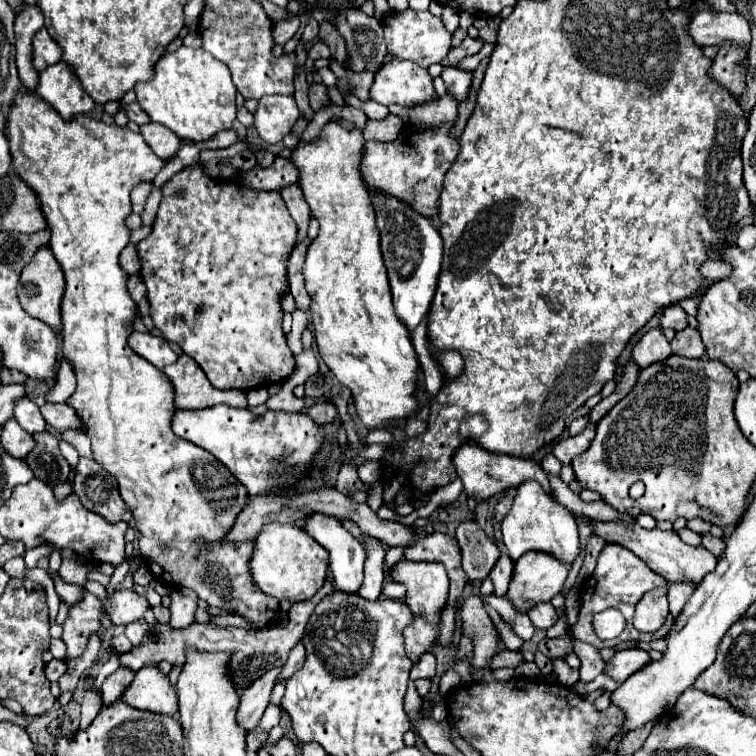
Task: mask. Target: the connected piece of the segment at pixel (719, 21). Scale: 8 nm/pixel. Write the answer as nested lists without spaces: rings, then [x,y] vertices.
[[[700,9],[692,17],[688,33],[700,47],[722,43],[750,45],[750,25],[740,13],[716,13]]]

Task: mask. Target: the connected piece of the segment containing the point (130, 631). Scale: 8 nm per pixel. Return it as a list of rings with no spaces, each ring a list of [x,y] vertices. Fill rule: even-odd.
[[[142,619],[142,621],[136,621],[134,625],[126,625],[124,635],[130,639],[132,647],[140,647],[144,643],[144,637],[148,631],[150,631],[150,625]]]

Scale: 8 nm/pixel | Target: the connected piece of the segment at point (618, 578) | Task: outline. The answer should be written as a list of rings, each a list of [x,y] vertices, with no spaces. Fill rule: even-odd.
[[[608,543],[600,557],[598,557],[598,565],[596,565],[596,571],[594,575],[590,577],[590,581],[586,583],[586,589],[584,589],[584,595],[582,595],[582,607],[580,607],[580,615],[578,615],[578,621],[576,625],[570,627],[572,635],[584,643],[590,643],[598,649],[604,649],[604,647],[616,647],[618,643],[622,641],[652,641],[652,639],[658,639],[658,637],[666,637],[672,629],[672,625],[676,623],[678,615],[682,613],[686,601],[690,599],[690,595],[694,593],[694,585],[690,583],[682,583],[682,585],[666,585],[666,581],[662,581],[662,577],[658,577],[640,557],[636,557],[634,553],[630,553],[628,549],[620,547],[620,545],[614,545],[614,543]],[[656,587],[666,587],[668,589],[668,601],[670,601],[670,615],[666,619],[666,623],[656,631],[656,633],[638,633],[632,625],[632,615],[634,615],[634,607],[636,603],[642,599],[642,595],[646,591],[652,591]],[[604,609],[618,609],[624,617],[626,617],[626,629],[620,637],[616,637],[614,641],[602,641],[596,637],[594,633],[594,627],[592,627],[592,617],[594,613],[598,611],[604,611]]]

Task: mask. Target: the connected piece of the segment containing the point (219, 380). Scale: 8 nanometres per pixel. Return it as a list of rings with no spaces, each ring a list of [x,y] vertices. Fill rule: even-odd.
[[[190,165],[190,167],[182,169],[180,173],[176,173],[164,185],[162,193],[164,193],[164,197],[160,201],[160,209],[158,209],[156,221],[152,225],[152,233],[144,241],[140,241],[136,247],[138,247],[138,255],[140,255],[140,263],[142,263],[140,277],[146,285],[146,297],[148,297],[148,303],[150,303],[150,313],[152,313],[156,327],[162,331],[164,339],[178,343],[182,347],[182,351],[186,355],[190,355],[202,367],[202,371],[206,373],[210,383],[218,389],[250,391],[252,387],[260,387],[260,385],[268,387],[272,383],[288,379],[294,371],[294,355],[292,355],[290,347],[286,345],[286,335],[282,331],[284,311],[282,311],[280,301],[290,291],[290,283],[288,283],[288,277],[286,277],[286,265],[288,265],[288,257],[290,257],[292,249],[296,247],[298,229],[296,229],[294,219],[290,217],[286,203],[282,201],[280,193],[278,191],[252,191],[252,189],[248,189],[242,183],[236,183],[236,181],[224,183],[220,179],[210,179],[202,171],[202,165]]]

